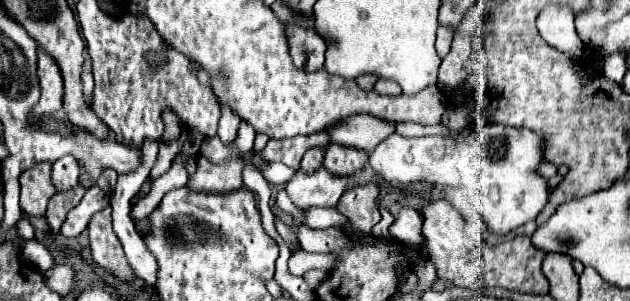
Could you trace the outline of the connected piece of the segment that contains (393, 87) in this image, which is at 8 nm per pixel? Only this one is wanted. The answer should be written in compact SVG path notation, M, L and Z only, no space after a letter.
M379 79L375 86L374 91L381 95L400 95L402 93L402 89L398 83L391 80Z

